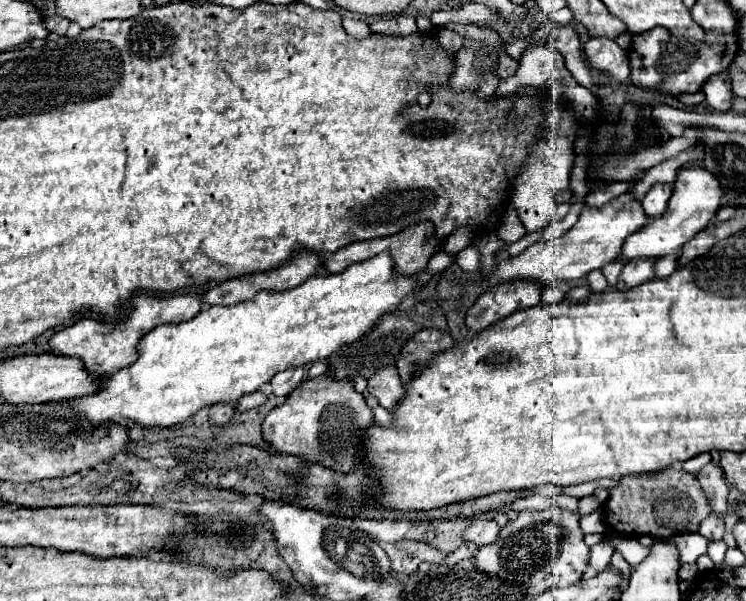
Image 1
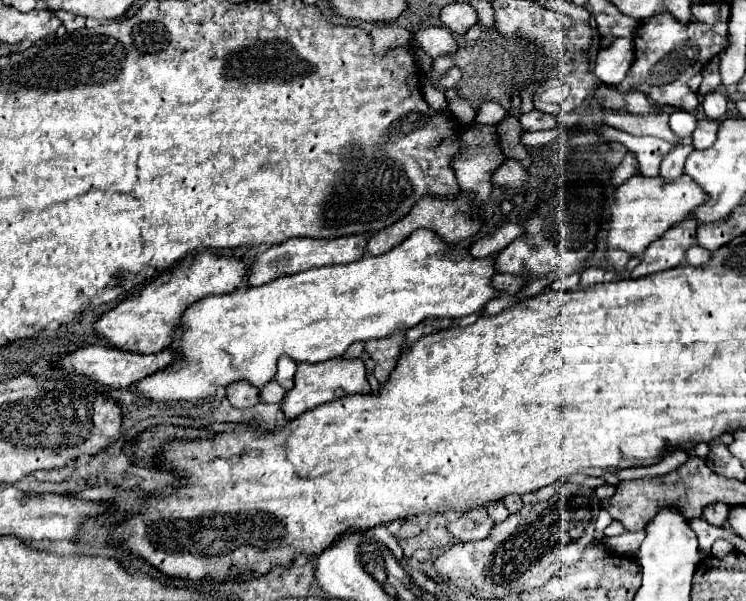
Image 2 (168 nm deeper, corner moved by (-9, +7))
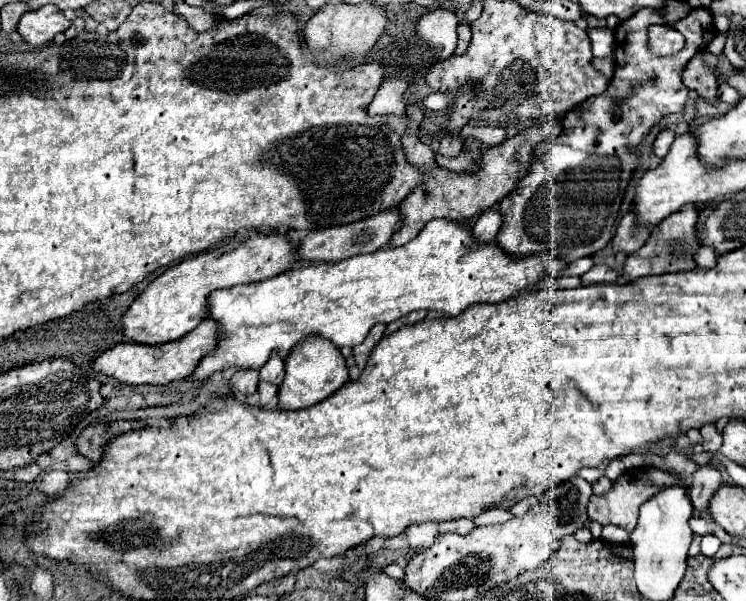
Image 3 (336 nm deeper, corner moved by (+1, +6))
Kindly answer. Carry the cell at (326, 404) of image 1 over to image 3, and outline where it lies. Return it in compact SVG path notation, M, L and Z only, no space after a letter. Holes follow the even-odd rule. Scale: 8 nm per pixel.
M308 337L304 339L292 353L286 357L286 377L278 391L278 407L284 411L304 409L314 403L320 403L322 399L330 397L334 391L344 387L348 383L348 367L342 353L322 337Z

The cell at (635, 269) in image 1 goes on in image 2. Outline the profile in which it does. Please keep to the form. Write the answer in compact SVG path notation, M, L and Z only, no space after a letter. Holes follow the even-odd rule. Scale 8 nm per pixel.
M686 218L672 226L662 238L654 240L646 248L642 262L636 266L636 270L632 270L632 278L682 266L686 262L686 250L696 244L696 226L698 224L694 224L694 220Z

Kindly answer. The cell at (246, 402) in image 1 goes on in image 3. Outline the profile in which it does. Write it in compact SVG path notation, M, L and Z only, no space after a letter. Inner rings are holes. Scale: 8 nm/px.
M264 381L258 383L258 395L260 395L262 405L268 405L276 397L276 393L278 393L278 387L276 385L272 387L270 383L264 383Z

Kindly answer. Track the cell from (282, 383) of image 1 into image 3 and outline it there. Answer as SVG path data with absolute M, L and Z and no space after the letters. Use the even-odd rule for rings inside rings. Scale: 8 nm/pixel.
M272 353L268 363L260 369L260 379L268 381L272 385L280 385L284 379L284 361L280 359L278 353Z

